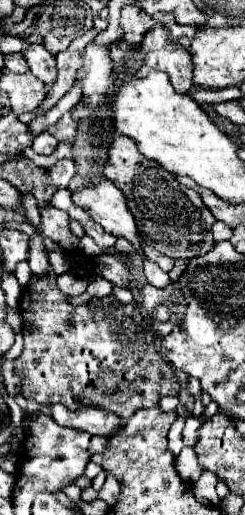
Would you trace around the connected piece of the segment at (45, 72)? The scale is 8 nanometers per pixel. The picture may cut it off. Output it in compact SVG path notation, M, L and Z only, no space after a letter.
M31 45L27 51L23 51L29 69L33 75L37 75L43 83L51 85L55 83L55 55L51 55L43 45Z

